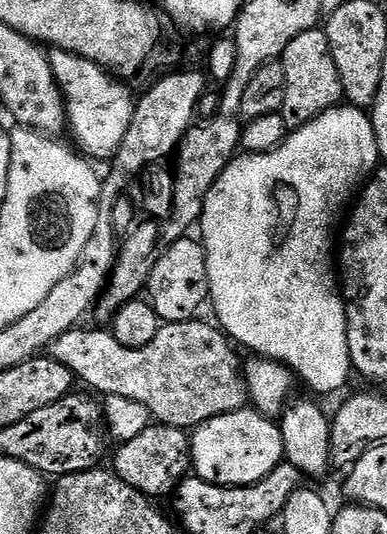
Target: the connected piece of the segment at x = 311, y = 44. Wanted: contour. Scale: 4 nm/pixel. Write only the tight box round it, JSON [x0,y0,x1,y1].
[279,29,344,129]

